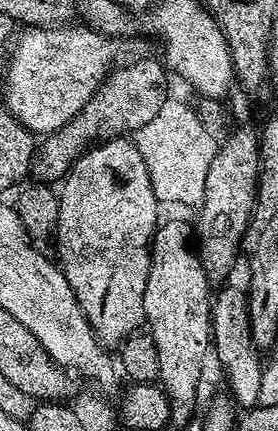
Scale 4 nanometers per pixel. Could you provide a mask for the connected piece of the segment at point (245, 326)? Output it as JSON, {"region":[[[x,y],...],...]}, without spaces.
{"region":[[[226,287],[219,294],[215,294],[211,304],[211,336],[212,345],[218,351],[220,361],[224,365],[226,383],[232,391],[235,399],[233,402],[242,409],[256,407],[259,402],[260,383],[262,375],[262,359],[259,359],[258,349],[254,346],[254,339],[251,337],[250,331],[250,315],[249,315],[249,300],[247,294],[236,287]]]}

